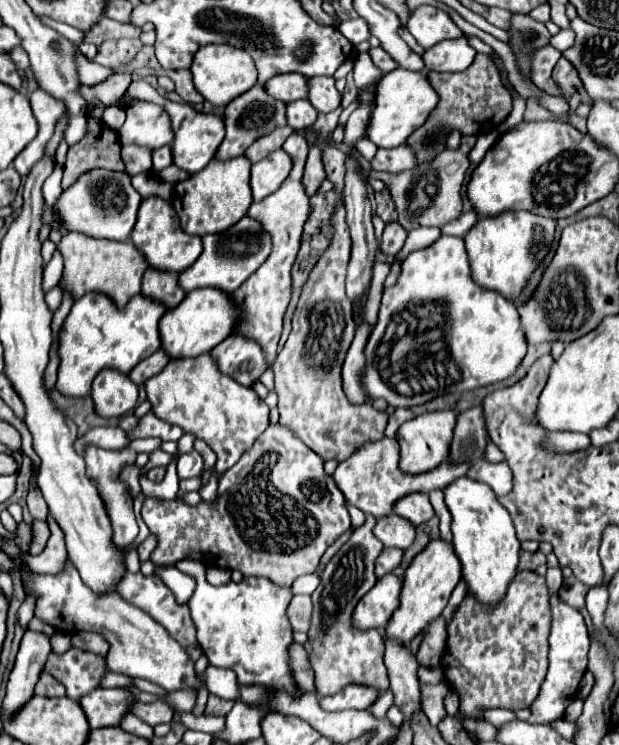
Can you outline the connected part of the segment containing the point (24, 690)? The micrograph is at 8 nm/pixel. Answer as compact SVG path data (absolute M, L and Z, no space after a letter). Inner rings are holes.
M25 631L13 671L7 681L7 695L3 699L3 717L13 719L15 713L33 697L35 685L45 665L45 657L49 655L51 645L49 637L35 631Z

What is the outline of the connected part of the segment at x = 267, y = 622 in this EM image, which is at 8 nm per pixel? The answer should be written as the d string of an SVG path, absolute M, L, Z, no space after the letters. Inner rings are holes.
M185 559L185 561L179 561L175 567L193 575L197 581L195 593L189 599L189 609L191 609L191 619L197 627L197 641L201 645L203 655L209 659L209 663L217 665L217 667L233 669L237 673L239 685L263 685L271 691L281 689L281 691L297 697L301 693L301 689L295 683L293 673L289 669L289 645L293 643L293 627L287 617L287 607L293 599L291 587L275 585L267 577L245 577L241 583L229 581L221 587L215 587L215 585L207 583L205 565L201 565L201 561Z

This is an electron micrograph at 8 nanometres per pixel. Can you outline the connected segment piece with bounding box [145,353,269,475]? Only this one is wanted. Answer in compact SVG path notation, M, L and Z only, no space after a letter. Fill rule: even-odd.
M207 353L193 359L171 359L159 375L145 383L145 389L159 419L179 425L185 433L193 433L211 445L217 453L215 469L219 475L231 469L269 427L265 401L251 387L243 387L223 375Z

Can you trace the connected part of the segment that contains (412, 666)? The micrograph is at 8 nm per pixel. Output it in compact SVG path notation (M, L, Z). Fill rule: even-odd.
M385 641L385 667L389 671L395 705L401 709L401 713L409 719L415 713L421 713L421 689L417 681L419 663L411 651L393 641Z

